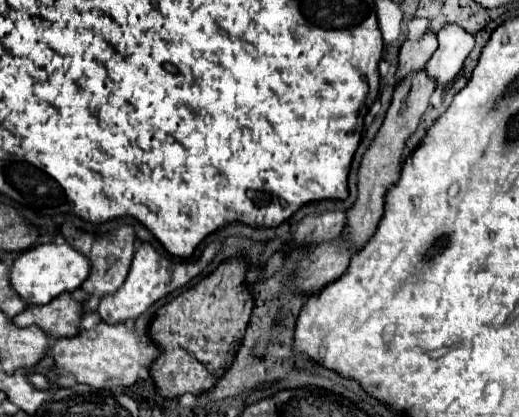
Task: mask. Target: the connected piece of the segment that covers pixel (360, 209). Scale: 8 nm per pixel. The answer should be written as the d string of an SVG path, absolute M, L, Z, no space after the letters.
M423 71L411 73L407 79L403 79L399 83L399 87L395 87L393 101L385 115L383 127L379 129L373 145L363 155L363 161L359 167L357 201L347 213L349 223L345 227L345 231L351 231L351 235L355 235L355 239L359 239L359 249L373 237L373 233L379 227L379 221L385 213L385 195L387 195L389 187L397 183L399 173L401 173L401 155L405 149L405 141L415 133L415 129L421 121L421 115L425 113L425 109L429 105L429 97L433 91L435 91L435 85L427 79L427 75L423 75Z

